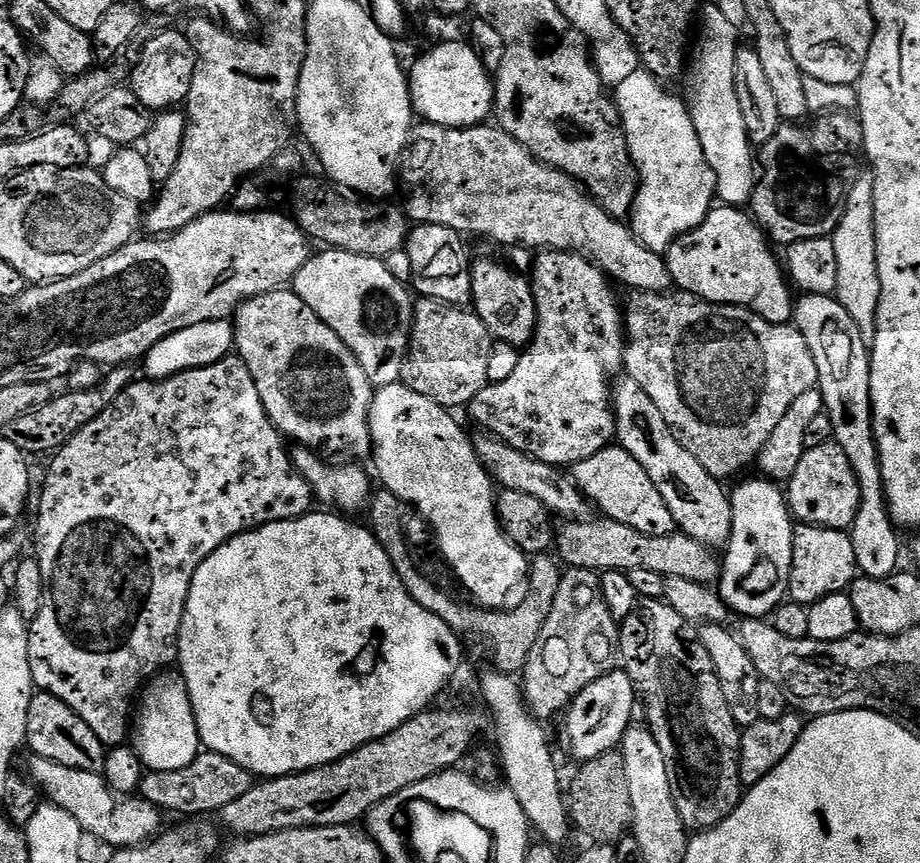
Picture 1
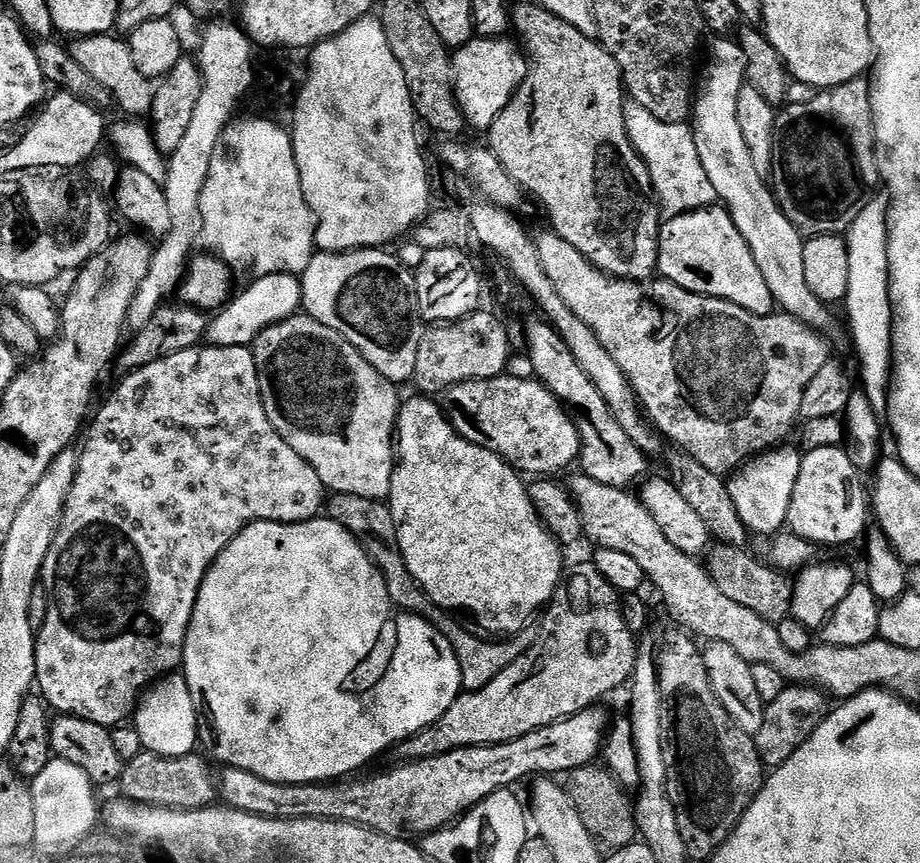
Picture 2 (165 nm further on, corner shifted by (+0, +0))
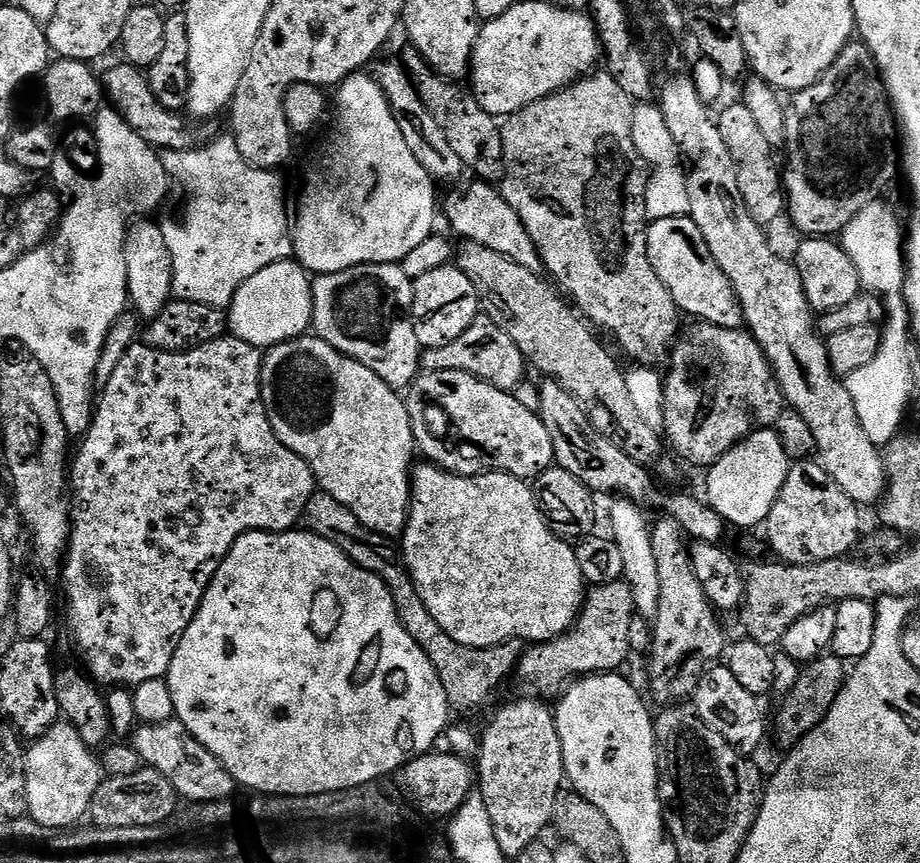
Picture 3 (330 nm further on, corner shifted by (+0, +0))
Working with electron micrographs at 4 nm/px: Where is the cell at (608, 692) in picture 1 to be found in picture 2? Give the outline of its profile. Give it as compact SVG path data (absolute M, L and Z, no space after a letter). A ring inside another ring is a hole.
M600 706L587 708L570 718L542 726L542 730L522 734L522 738L514 738L514 742L459 748L434 758L400 762L397 768L381 776L368 776L365 780L279 784L258 778L258 774L246 770L225 767L224 773L218 776L218 796L229 808L258 814L262 818L337 820L399 840L423 838L459 820L465 812L490 798L490 794L511 789L516 786L512 784L527 776L556 774L552 772L567 774L593 763L601 755L610 728L610 719L602 709Z

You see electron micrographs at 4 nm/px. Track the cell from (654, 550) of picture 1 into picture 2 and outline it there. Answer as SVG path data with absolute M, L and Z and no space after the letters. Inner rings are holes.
M717 543L709 547L706 553L708 576L718 586L726 598L738 602L738 606L746 606L746 610L754 610L764 620L779 622L789 619L792 611L792 584L789 577L778 574L776 569L761 562L751 551L735 544Z

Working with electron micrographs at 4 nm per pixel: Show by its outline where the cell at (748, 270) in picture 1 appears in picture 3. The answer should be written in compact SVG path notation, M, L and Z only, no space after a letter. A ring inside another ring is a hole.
M691 215L652 220L648 225L648 257L681 313L688 315L689 312L696 316L692 318L697 321L717 324L723 328L737 327L742 309L736 292L710 254L702 230L692 221Z

